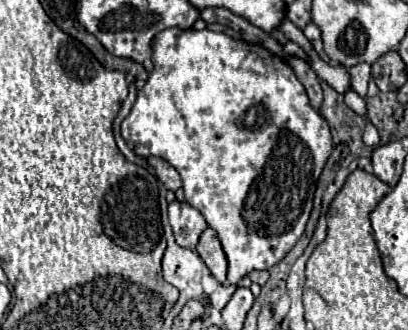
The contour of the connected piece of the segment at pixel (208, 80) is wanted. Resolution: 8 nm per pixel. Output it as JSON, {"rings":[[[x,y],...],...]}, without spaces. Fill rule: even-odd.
{"rings":[[[169,28],[157,34],[155,44],[153,44],[153,65],[154,68],[149,74],[149,78],[143,86],[143,90],[137,94],[137,100],[129,112],[129,116],[121,124],[121,136],[125,138],[127,146],[133,148],[137,156],[159,156],[167,160],[183,180],[183,190],[185,190],[185,200],[203,214],[207,224],[217,232],[221,246],[225,250],[225,256],[229,260],[229,270],[227,270],[227,280],[225,286],[237,286],[239,280],[253,270],[269,270],[275,264],[279,264],[287,252],[297,244],[297,240],[303,236],[309,214],[313,210],[313,194],[315,194],[315,184],[319,180],[319,174],[333,150],[331,144],[331,134],[327,122],[321,118],[317,110],[311,108],[309,98],[305,94],[305,88],[297,80],[295,72],[291,70],[289,64],[285,64],[282,58],[275,56],[259,44],[253,44],[241,40],[241,38],[231,38],[225,32],[211,32],[211,30],[181,30],[181,28]]]}

